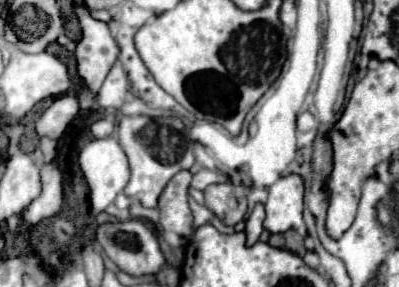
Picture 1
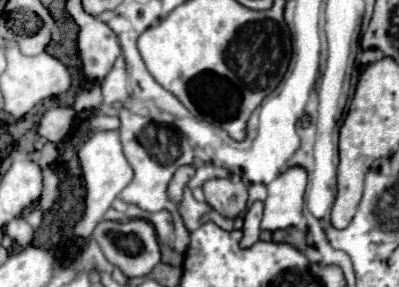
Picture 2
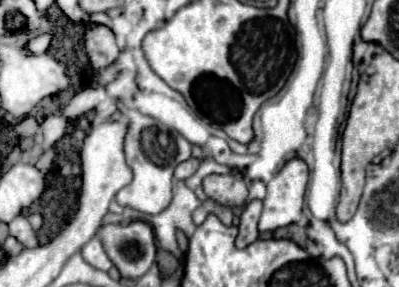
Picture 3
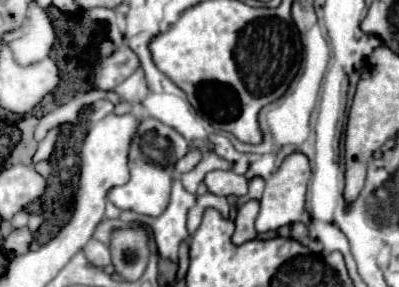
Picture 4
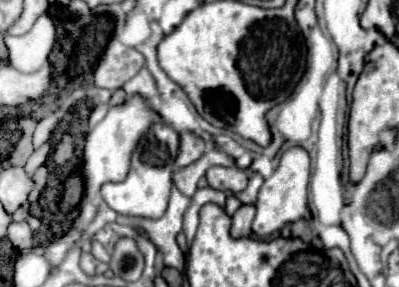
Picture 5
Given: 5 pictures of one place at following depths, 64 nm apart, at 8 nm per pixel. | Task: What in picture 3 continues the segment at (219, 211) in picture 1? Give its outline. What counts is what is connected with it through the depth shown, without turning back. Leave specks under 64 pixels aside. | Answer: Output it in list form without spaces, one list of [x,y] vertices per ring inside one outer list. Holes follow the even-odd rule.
[[[210,174],[204,178],[204,192],[208,198],[228,204],[228,206],[240,206],[248,198],[248,184],[238,174]]]

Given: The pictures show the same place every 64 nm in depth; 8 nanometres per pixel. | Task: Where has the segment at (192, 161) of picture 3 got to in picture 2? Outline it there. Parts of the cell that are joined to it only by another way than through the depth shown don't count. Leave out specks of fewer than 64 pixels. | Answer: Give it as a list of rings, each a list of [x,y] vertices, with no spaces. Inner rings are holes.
[[[188,164],[188,166],[180,166],[180,168],[176,170],[176,174],[174,174],[172,182],[170,182],[170,188],[168,188],[168,192],[170,192],[170,196],[172,196],[174,202],[180,202],[182,190],[184,190],[186,182],[194,176],[194,172],[196,172],[196,168],[194,168],[192,164]]]

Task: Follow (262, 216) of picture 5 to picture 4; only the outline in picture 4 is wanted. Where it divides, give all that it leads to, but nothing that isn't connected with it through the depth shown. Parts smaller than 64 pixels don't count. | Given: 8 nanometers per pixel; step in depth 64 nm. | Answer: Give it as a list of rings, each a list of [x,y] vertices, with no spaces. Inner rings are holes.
[[[292,152],[284,158],[282,166],[272,174],[272,178],[266,182],[264,194],[260,198],[260,212],[256,218],[256,232],[270,232],[278,230],[280,226],[300,222],[306,206],[306,188],[310,180],[310,164],[306,154]]]

